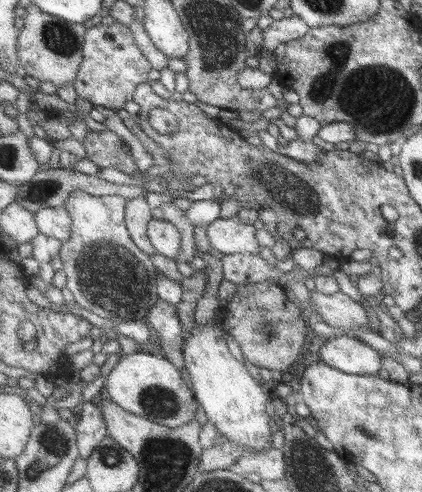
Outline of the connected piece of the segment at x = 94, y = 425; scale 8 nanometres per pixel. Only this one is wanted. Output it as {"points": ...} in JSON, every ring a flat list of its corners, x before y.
{"points":[[96,400,84,403,83,414,77,428,81,456,90,460,96,448,109,436,109,427,103,409]]}

